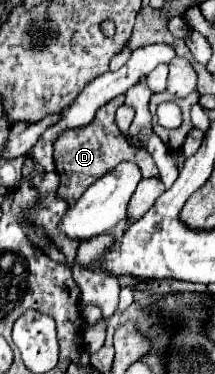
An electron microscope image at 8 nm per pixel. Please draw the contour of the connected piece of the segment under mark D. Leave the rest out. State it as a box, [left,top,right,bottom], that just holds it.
[54,95,160,203]

